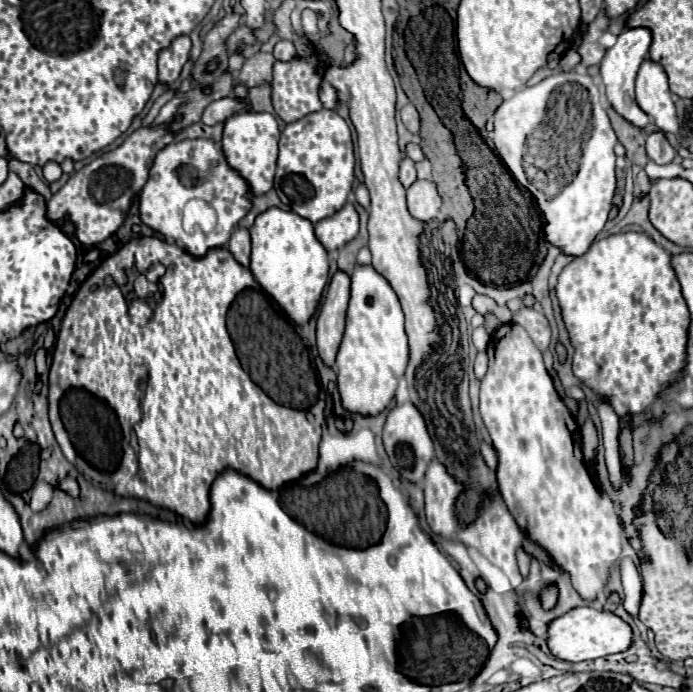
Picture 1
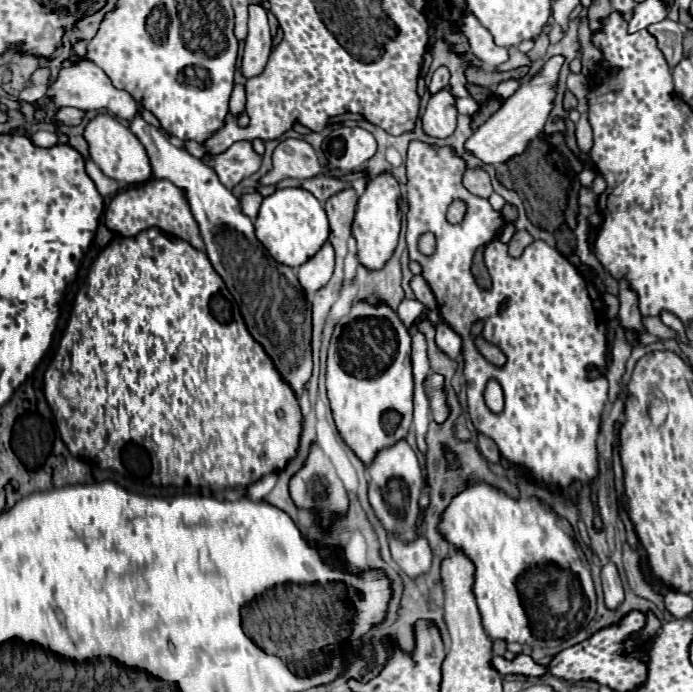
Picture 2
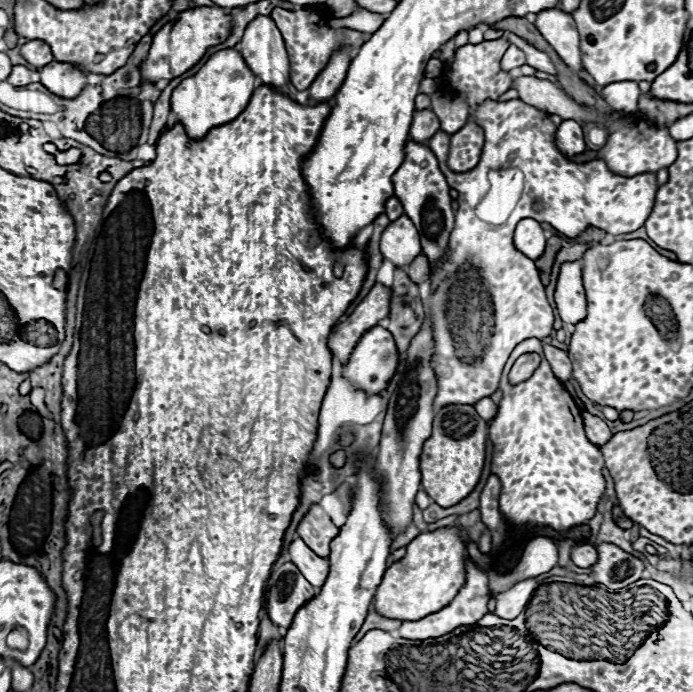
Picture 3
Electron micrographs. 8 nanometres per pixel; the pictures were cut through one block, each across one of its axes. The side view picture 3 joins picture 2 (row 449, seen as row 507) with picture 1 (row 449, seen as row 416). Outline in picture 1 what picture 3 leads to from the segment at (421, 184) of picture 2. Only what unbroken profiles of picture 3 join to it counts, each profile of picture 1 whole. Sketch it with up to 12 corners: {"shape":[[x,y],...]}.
{"shape":[[518,324],[488,344],[480,416],[504,504],[604,592],[622,528]]}

